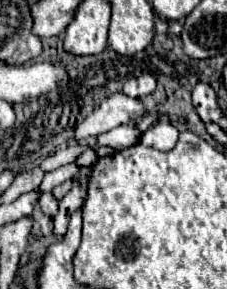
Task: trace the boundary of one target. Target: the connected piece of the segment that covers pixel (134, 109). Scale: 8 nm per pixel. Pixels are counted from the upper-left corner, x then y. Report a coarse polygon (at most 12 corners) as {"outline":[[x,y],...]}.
{"outline":[[109,95],[83,123],[69,147],[145,115],[141,99]]}

